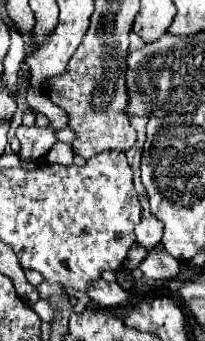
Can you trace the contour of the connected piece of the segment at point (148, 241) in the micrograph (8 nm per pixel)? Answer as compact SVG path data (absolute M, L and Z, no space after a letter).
M153 215L143 217L141 223L135 227L135 235L137 235L137 241L139 241L143 247L153 249L153 247L161 241L161 235L163 235L161 221L155 219Z

